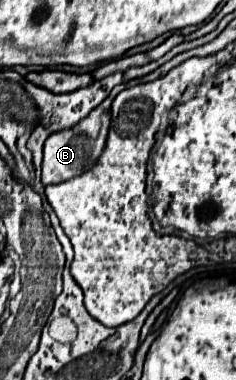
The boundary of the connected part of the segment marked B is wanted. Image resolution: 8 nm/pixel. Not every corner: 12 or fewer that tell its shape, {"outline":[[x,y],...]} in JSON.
{"outline":[[109,119],[49,135],[43,185],[89,171],[105,149]]}

